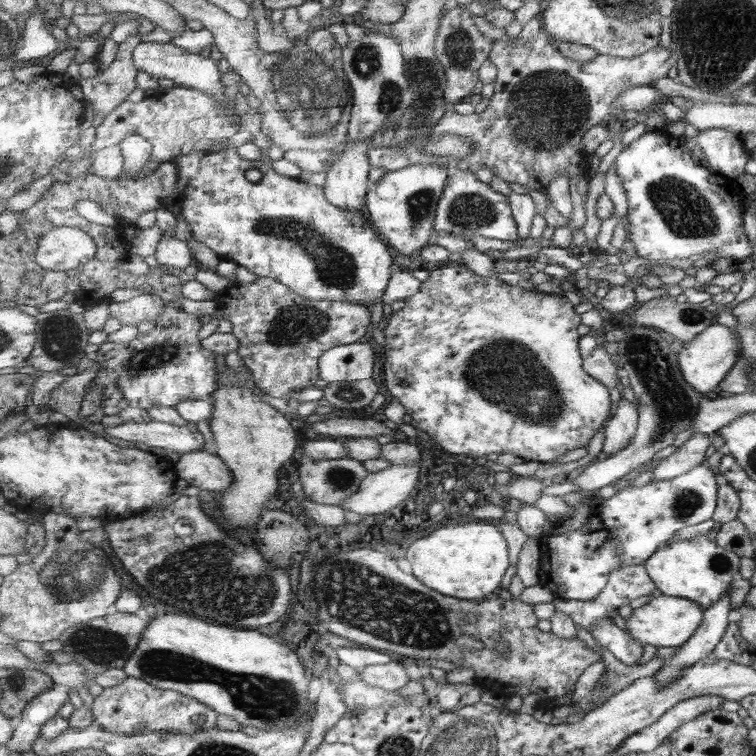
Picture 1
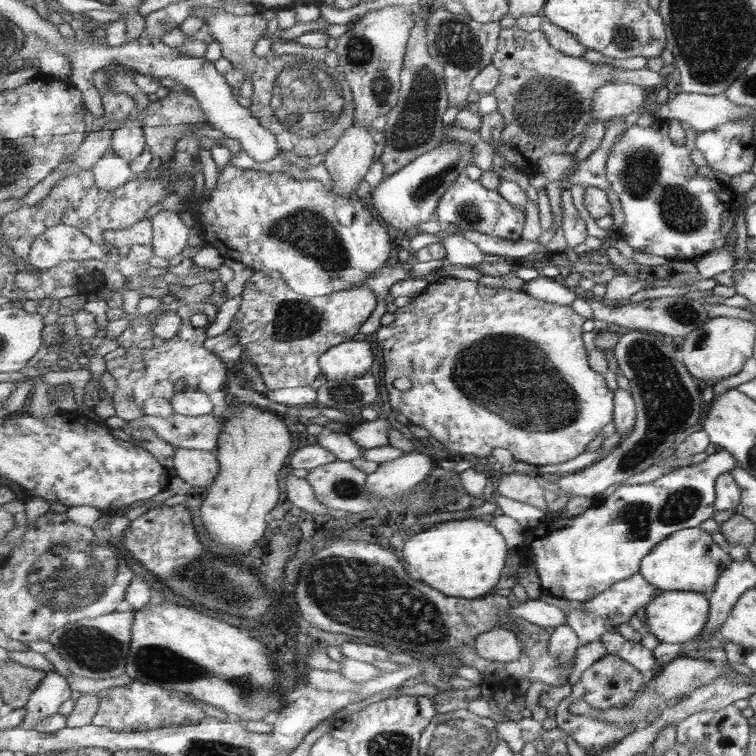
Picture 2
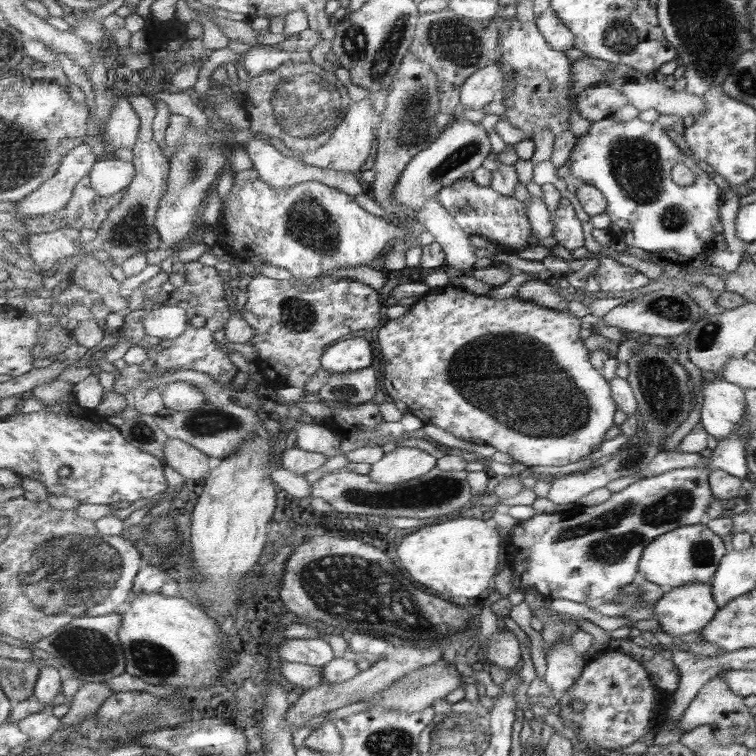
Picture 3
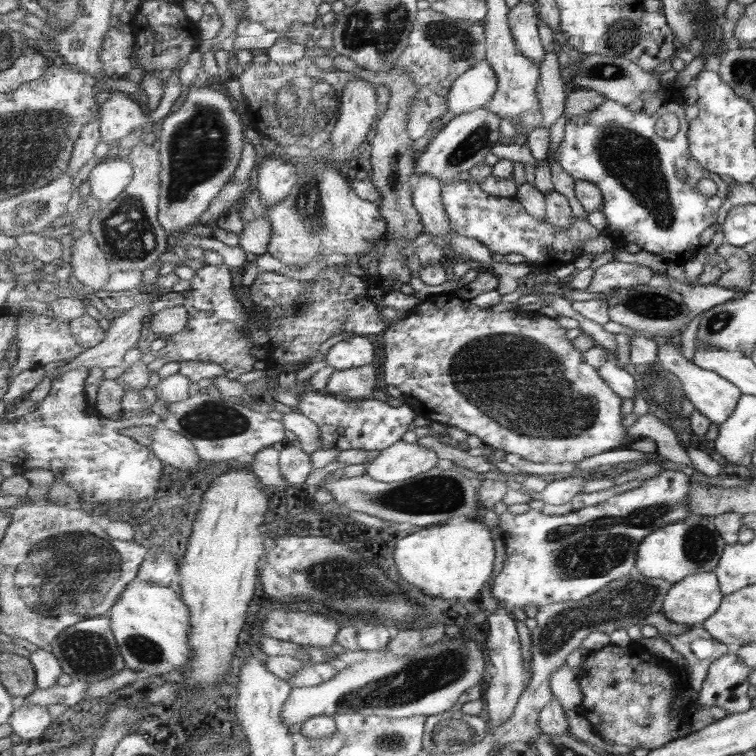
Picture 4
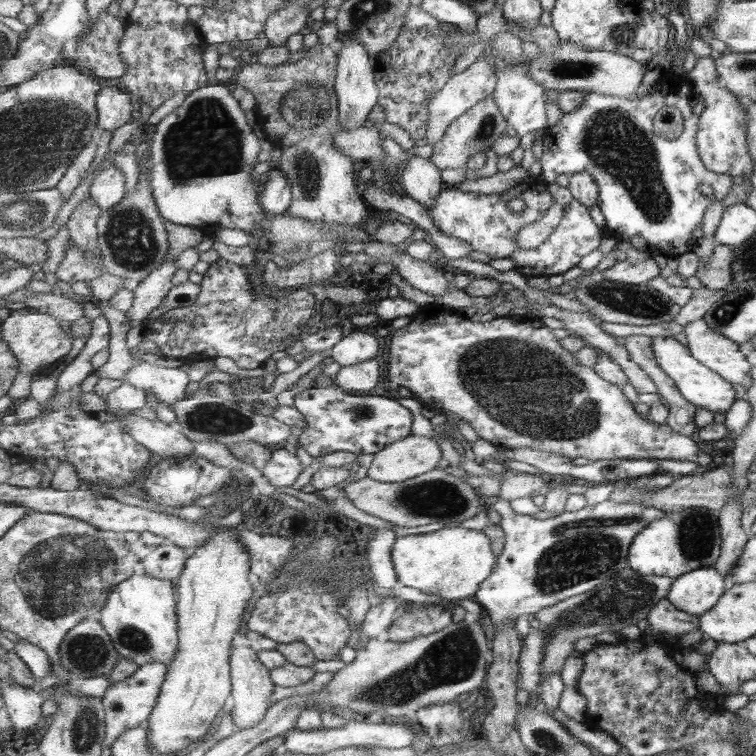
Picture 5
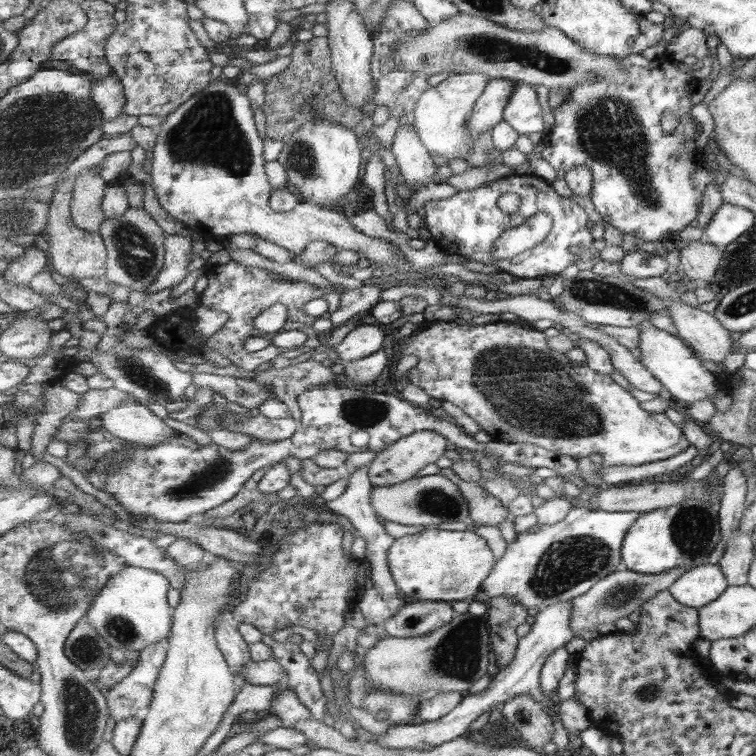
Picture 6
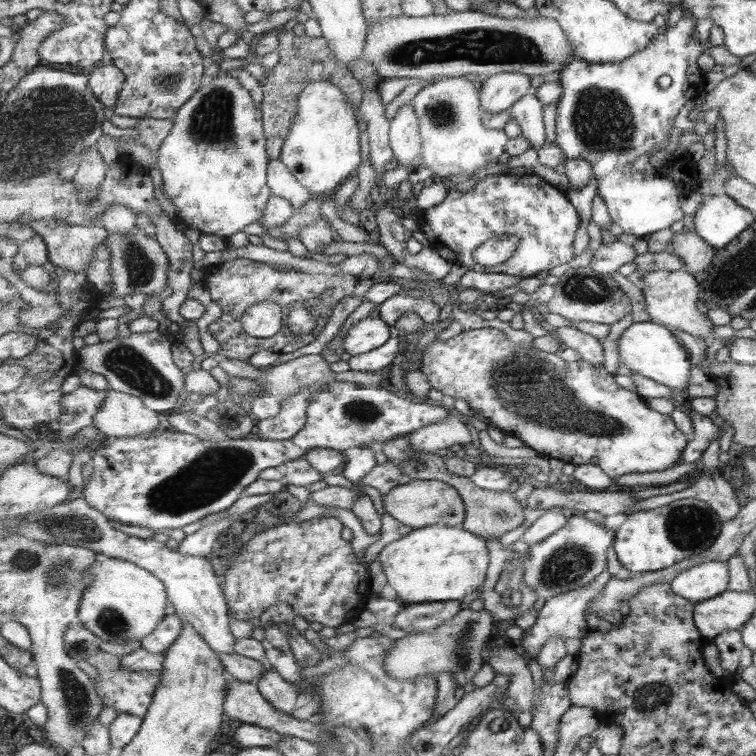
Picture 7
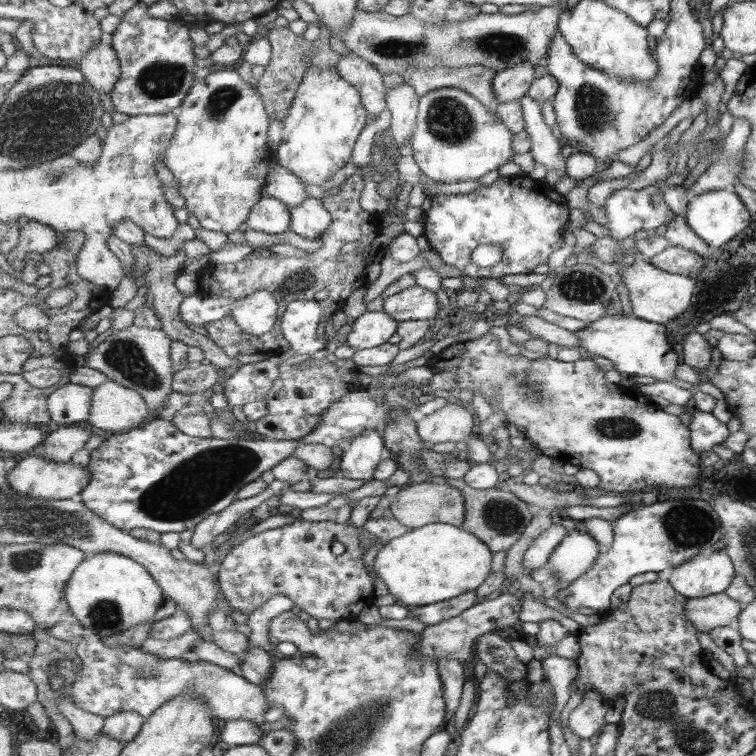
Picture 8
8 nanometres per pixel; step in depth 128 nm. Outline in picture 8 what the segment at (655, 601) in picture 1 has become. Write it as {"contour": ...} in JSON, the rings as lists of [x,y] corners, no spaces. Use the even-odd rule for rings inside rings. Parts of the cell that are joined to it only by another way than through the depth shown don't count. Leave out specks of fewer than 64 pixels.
{"contour":[[[715,550],[674,568],[668,580],[679,594],[692,599],[724,593],[735,577],[732,558],[725,550]]]}

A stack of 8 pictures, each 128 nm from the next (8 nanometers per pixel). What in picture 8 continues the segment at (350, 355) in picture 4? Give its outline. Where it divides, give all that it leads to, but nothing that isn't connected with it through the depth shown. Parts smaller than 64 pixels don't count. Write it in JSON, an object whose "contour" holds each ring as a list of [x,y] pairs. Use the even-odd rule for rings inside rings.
{"contour":[[[367,310],[349,325],[352,331],[348,334],[347,344],[356,351],[385,345],[389,338],[398,334],[399,324],[400,321],[384,310]]]}

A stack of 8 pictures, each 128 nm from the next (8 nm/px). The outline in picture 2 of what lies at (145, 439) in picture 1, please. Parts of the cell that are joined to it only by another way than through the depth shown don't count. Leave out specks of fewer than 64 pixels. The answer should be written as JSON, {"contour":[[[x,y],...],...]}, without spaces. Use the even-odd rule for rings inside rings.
{"contour":[[[209,413],[199,416],[173,415],[160,417],[159,415],[145,414],[145,416],[129,421],[123,430],[131,427],[151,427],[155,432],[175,448],[206,450],[215,453],[218,448],[218,439],[226,424],[227,414],[215,416]]]}

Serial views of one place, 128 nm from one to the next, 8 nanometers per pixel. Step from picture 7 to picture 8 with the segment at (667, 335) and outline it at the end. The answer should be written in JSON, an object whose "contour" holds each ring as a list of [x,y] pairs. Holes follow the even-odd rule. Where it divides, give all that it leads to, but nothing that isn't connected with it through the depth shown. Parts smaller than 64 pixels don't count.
{"contour":[[[622,312],[591,323],[588,328],[574,332],[580,339],[580,346],[610,360],[622,376],[651,376],[657,381],[671,380],[679,366],[679,356],[671,348],[665,326],[649,322],[633,314],[625,316]]]}

